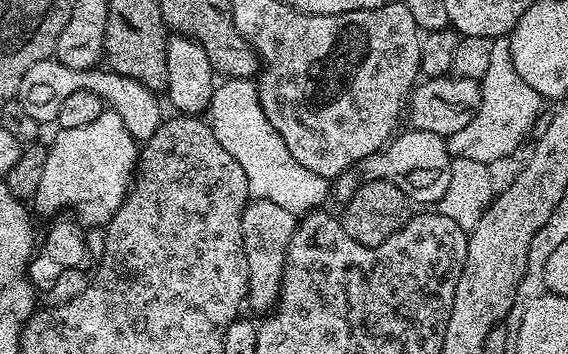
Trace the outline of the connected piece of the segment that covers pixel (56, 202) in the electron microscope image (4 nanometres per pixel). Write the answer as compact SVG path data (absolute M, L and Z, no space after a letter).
M103 109L92 124L80 128L58 130L54 143L48 146L48 164L40 188L32 199L35 211L42 214L61 215L67 206L74 210L73 217L83 227L105 227L116 216L123 200L130 192L132 179L138 169L139 143L124 128L124 120L116 111Z

